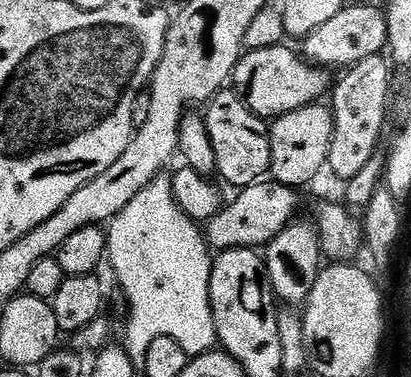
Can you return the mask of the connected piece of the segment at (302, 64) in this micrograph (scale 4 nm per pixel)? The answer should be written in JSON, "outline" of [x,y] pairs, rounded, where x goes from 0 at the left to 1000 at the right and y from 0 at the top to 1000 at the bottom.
{"outline":[[[698,119],[601,135],[572,178],[569,239],[591,255],[606,289],[616,289],[616,300],[642,321],[681,316],[693,300],[713,300],[713,289],[779,271],[808,228],[810,210],[796,202],[803,196],[788,180],[718,135],[706,135]]]}

